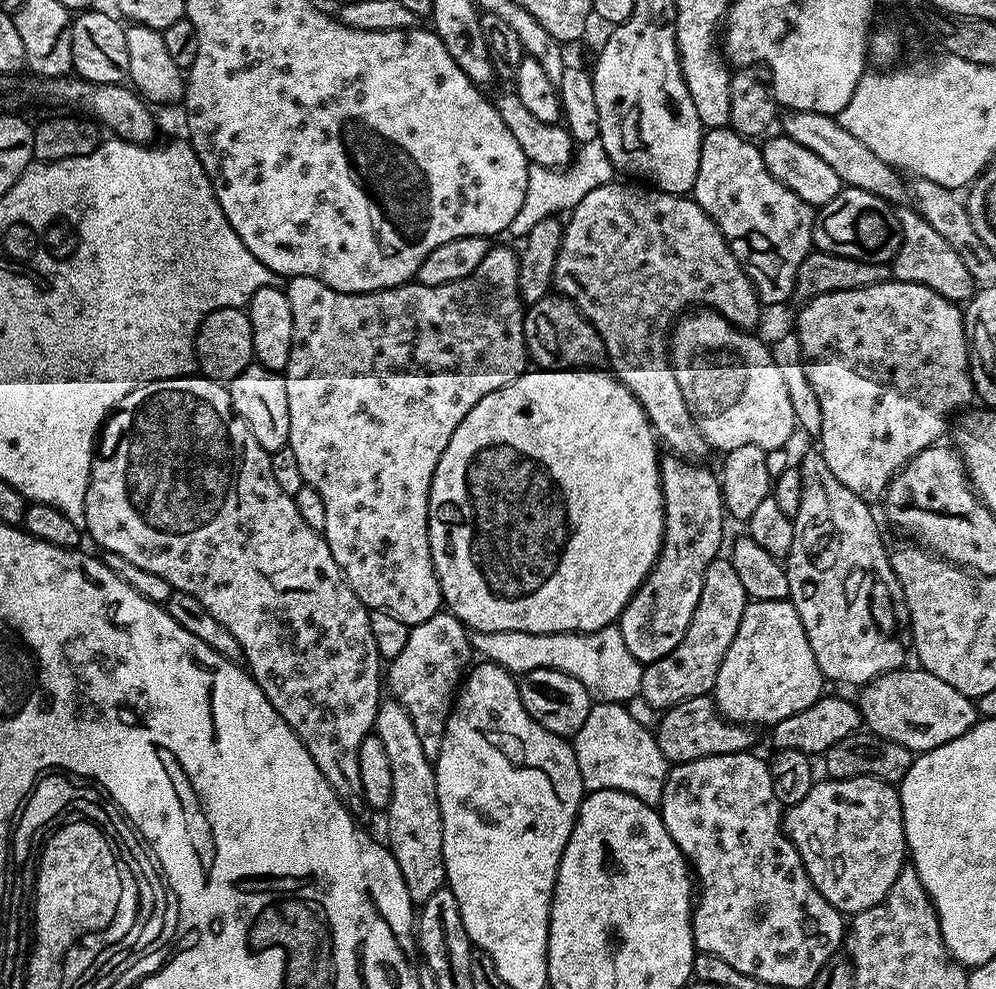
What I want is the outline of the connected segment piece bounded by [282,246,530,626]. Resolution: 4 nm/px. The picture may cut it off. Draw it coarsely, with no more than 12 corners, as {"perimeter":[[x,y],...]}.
{"perimeter":[[515,251],[287,281],[288,447],[369,610],[441,611],[430,486],[529,371]]}

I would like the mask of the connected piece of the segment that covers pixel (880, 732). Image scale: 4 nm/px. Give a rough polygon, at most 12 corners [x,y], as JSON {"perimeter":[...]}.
{"perimeter":[[919,666],[859,689],[863,727],[913,754],[978,723],[973,697]]}

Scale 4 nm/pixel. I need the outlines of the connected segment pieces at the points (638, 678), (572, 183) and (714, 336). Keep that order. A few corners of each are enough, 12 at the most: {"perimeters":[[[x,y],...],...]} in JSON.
{"perimeters":[[[619,627],[478,632],[473,653],[513,674],[553,668],[597,701],[640,696]],[[600,140],[579,145],[567,167],[529,165],[511,235],[571,213],[613,183]],[[718,312],[675,321],[670,359],[721,453],[798,425],[771,347]]]}

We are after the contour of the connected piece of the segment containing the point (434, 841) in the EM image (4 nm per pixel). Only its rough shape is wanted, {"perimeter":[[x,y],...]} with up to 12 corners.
{"perimeter":[[381,699],[394,794],[386,844],[410,898],[446,884],[436,769],[410,714]]}

